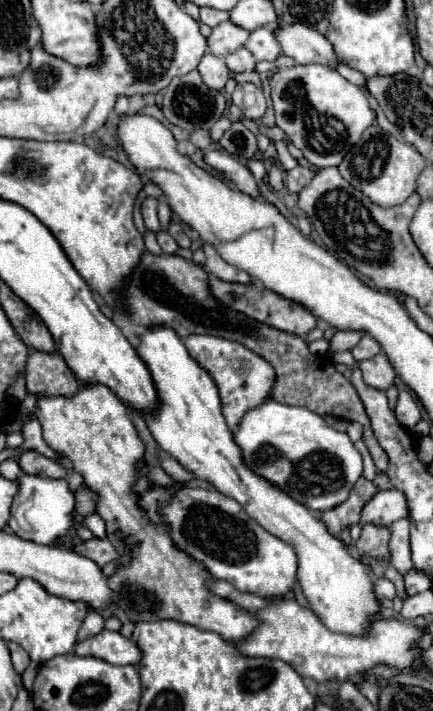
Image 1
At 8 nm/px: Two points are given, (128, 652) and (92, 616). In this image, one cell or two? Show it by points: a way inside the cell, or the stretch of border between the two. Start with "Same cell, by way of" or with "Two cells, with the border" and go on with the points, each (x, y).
Two cells, with the border (78, 641), (86, 640), (87, 638), (91, 638), (91, 636), (96, 636), (97, 634), (99, 634), (99, 632), (101, 632), (101, 630), (104, 629)

